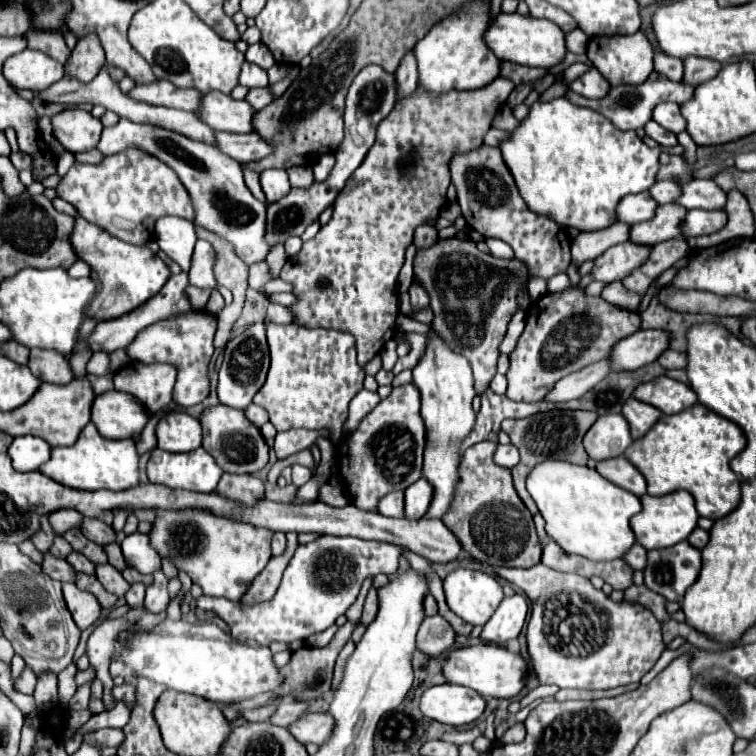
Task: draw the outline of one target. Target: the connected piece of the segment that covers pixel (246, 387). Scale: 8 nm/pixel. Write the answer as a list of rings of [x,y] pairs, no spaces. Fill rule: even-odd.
[[[257,322],[249,326],[243,334],[235,336],[223,354],[223,364],[219,370],[219,384],[217,384],[217,394],[221,404],[243,410],[247,404],[251,404],[255,392],[263,386],[265,376],[269,370],[269,344],[265,338],[265,326],[263,322]]]

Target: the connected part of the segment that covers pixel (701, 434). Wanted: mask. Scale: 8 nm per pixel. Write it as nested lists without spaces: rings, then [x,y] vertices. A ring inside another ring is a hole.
[[[695,404],[689,410],[683,410],[679,414],[671,414],[671,416],[661,416],[659,422],[655,424],[653,432],[649,432],[649,436],[635,440],[631,444],[631,448],[627,448],[625,458],[631,460],[633,466],[637,466],[637,470],[645,476],[647,480],[647,490],[651,496],[665,496],[669,492],[675,490],[687,490],[693,498],[695,498],[695,506],[699,516],[711,518],[711,520],[719,520],[723,516],[727,516],[727,512],[733,512],[739,504],[739,490],[741,490],[741,478],[739,474],[735,474],[729,466],[729,462],[743,452],[747,444],[745,434],[741,432],[741,428],[737,424],[733,424],[731,420],[711,412],[709,408],[705,408],[703,404]]]

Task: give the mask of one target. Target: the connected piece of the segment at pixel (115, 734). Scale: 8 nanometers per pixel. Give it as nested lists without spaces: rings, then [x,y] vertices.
[[[103,728],[97,732],[89,732],[83,736],[85,744],[105,748],[105,746],[119,746],[123,742],[123,732],[119,728]]]

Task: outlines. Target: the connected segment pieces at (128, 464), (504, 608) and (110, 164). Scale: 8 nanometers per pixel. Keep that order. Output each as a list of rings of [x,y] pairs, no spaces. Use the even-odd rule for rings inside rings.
[[[89,422],[73,446],[53,448],[51,460],[43,464],[39,472],[59,480],[59,484],[67,484],[69,488],[127,490],[139,484],[139,452],[133,440],[107,440]]]
[[[523,594],[505,596],[499,608],[493,612],[489,622],[483,626],[481,638],[485,642],[503,644],[511,638],[517,638],[527,616],[527,598]]]
[[[135,150],[105,156],[97,166],[73,164],[63,176],[57,196],[71,202],[87,222],[97,224],[123,242],[139,246],[153,238],[153,226],[159,216],[173,214],[191,220],[191,200],[187,200],[187,190],[179,184],[175,172],[161,160],[155,160],[155,156]]]

